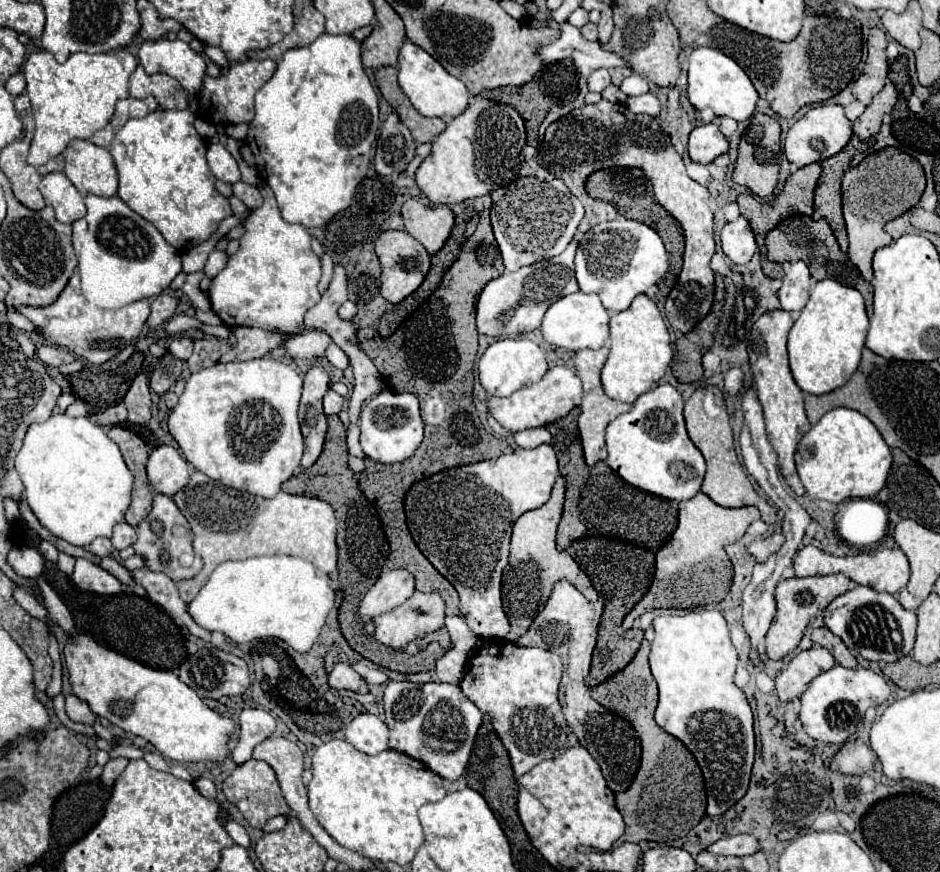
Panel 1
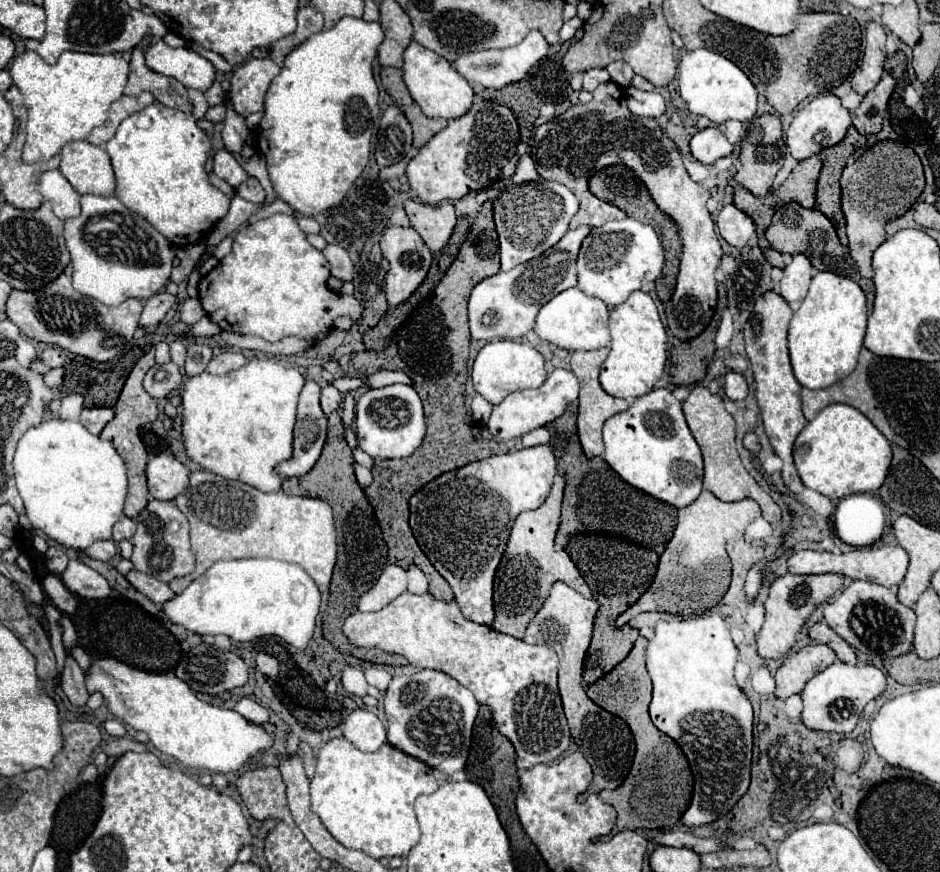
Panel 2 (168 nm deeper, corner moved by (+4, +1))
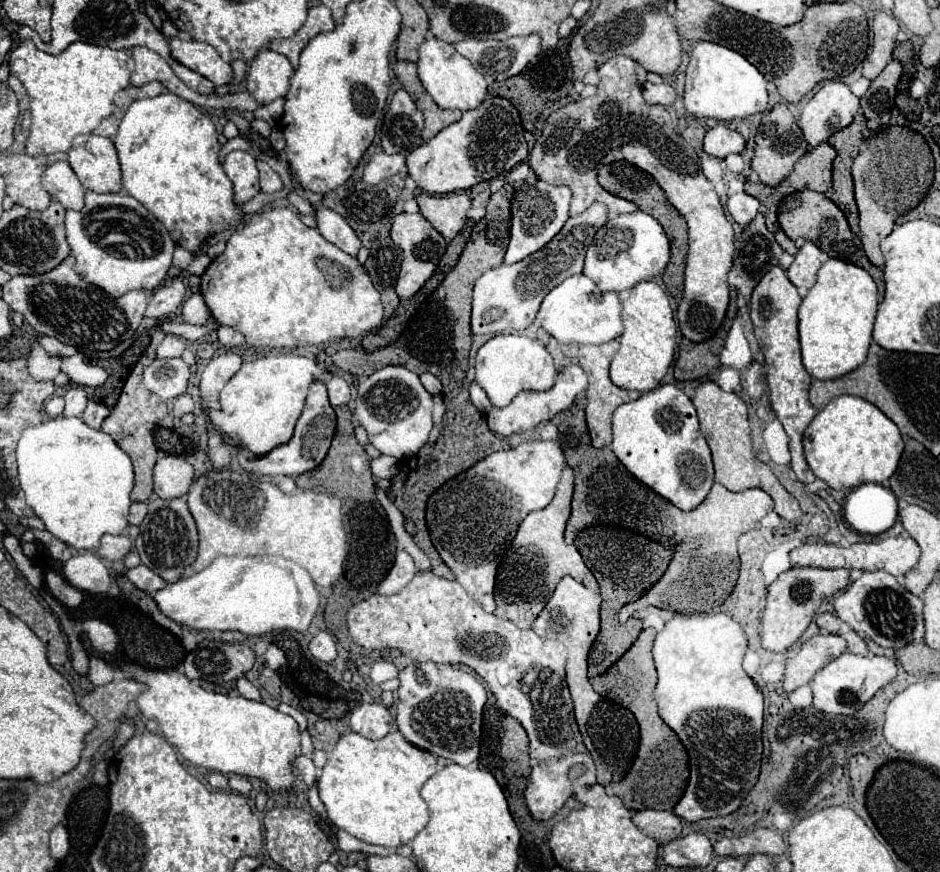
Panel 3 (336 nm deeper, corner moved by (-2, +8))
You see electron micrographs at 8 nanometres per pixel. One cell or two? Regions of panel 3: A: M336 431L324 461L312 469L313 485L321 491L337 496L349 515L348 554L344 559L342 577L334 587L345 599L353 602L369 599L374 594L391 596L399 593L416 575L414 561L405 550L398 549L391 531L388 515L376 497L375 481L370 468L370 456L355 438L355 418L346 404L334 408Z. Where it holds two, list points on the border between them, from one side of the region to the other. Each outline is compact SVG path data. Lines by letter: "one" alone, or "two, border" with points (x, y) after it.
A: two, border (397, 548), (387, 574), (378, 584), (377, 593)

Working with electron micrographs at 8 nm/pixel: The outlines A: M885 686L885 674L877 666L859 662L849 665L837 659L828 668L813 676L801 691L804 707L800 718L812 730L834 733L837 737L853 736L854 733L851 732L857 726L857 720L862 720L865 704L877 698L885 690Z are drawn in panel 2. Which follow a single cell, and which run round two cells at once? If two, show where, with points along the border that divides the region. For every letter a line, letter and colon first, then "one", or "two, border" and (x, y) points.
A: one

